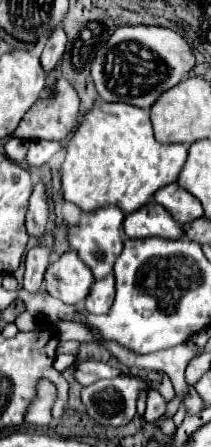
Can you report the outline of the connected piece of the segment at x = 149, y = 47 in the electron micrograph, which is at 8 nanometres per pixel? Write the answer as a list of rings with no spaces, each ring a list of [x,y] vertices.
[[[119,27],[95,55],[91,77],[99,97],[109,103],[129,103],[141,109],[151,109],[161,93],[175,87],[195,67],[195,55],[189,43],[173,29],[165,27]]]

